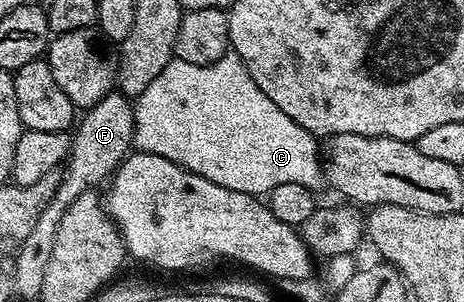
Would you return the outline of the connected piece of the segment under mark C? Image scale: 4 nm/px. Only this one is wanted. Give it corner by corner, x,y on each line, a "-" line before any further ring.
231,50
222,58
218,58
218,62
206,66
198,66
190,62
182,62
179,58
173,58
166,66
166,70
162,70
162,74
158,74
158,78
154,78
154,82
150,82
150,86
146,86
146,90
142,90
142,94
135,97
132,143
141,152
158,154
158,158
166,158
170,162
182,166
186,171
198,174
218,186
226,186
226,190
238,190
242,194
250,194
257,198
267,197
268,192
274,190
274,186
282,186
285,182
298,182
313,190
319,189
319,184
325,183
322,148
317,137
302,130
302,126
298,126
298,122
294,122
294,118
282,114
282,110
278,110
278,106
274,106
274,102
270,102
270,98
266,98
266,94
262,94
262,90
258,90
258,82
254,82
254,78
250,78
242,58
237,52

